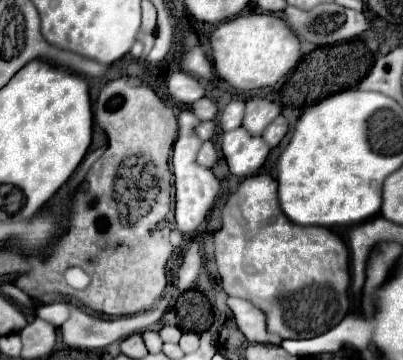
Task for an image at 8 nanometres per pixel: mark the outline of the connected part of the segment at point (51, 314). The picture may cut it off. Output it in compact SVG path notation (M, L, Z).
M42 304L38 306L36 316L60 328L70 318L70 306L68 304Z

